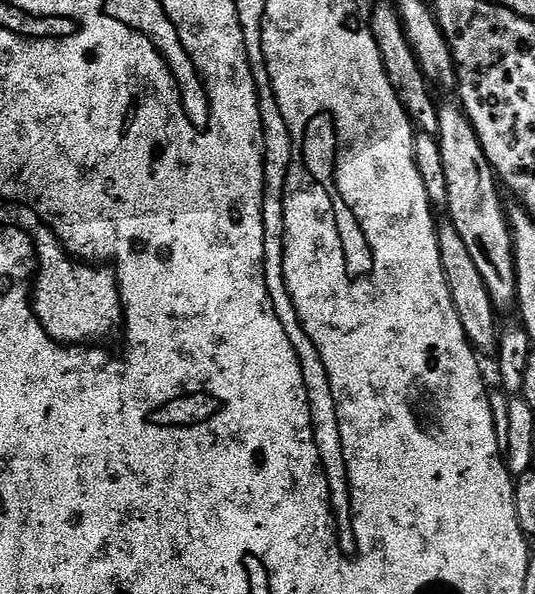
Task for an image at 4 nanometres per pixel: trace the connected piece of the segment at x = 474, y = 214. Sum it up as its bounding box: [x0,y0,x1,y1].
[436,104,518,311]

